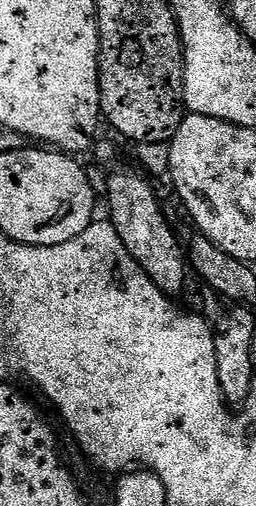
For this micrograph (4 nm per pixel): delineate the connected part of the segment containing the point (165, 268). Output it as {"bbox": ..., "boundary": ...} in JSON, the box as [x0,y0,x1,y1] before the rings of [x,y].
{"bbox":[105,171,187,297],"boundary":[[[121,171],[118,175],[113,175],[105,183],[105,199],[109,202],[108,222],[112,223],[119,241],[131,253],[131,257],[155,281],[155,285],[160,291],[164,291],[170,297],[177,297],[177,294],[185,287],[185,267],[187,271],[187,259],[181,255],[181,247],[177,244],[177,239],[173,236],[173,231],[169,228],[167,220],[161,216],[161,207],[157,204],[157,195],[153,192],[153,187],[148,183],[148,178],[140,179],[137,175],[132,175],[129,171]]]}

